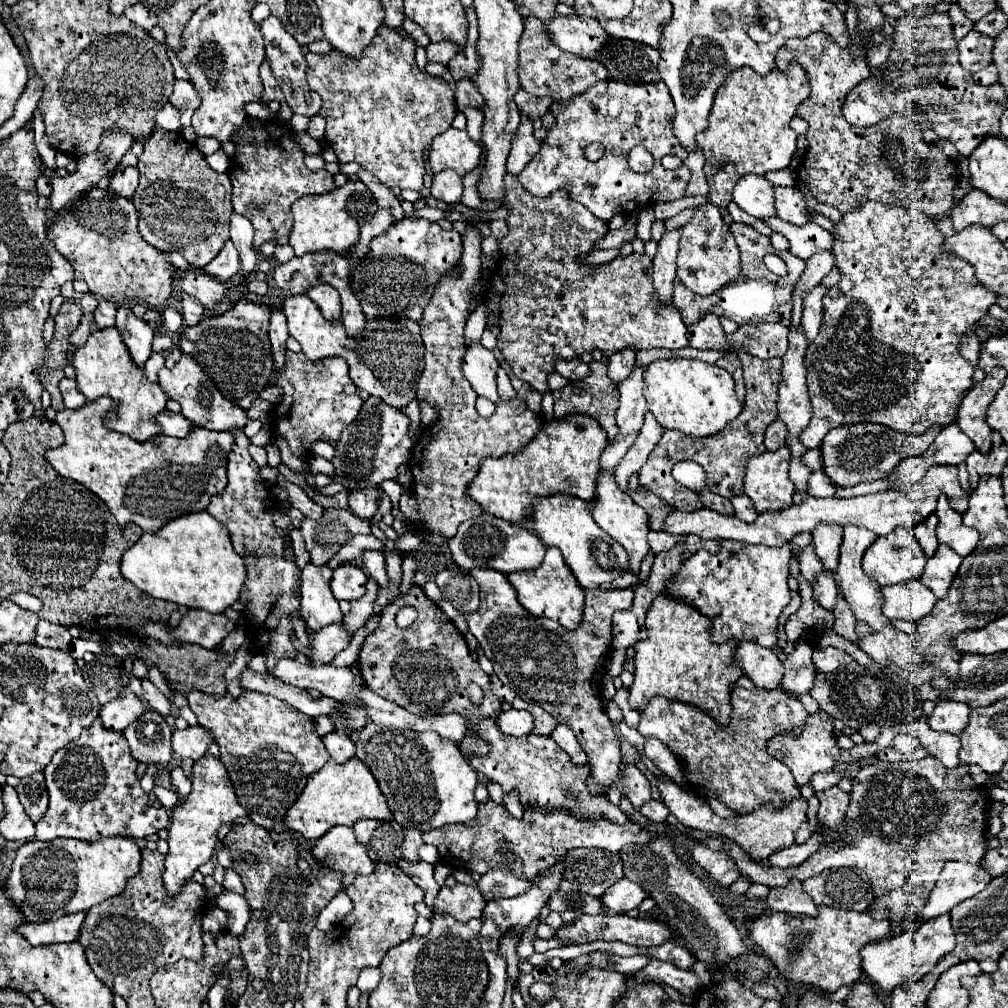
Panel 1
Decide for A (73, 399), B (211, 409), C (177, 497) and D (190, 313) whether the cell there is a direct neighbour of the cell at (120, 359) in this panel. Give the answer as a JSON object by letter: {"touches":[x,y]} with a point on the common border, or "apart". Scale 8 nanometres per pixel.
{"A":{"touches":[80,390]},"B":{"touches":[163,389]},"C":{"touches":[116,430]},"D":"apart"}

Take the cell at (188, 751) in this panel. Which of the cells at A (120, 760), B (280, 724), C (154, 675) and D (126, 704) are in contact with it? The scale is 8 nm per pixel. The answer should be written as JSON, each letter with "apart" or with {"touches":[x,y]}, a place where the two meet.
{"A":"apart","B":{"touches":[208,729]},"C":"apart","D":"apart"}

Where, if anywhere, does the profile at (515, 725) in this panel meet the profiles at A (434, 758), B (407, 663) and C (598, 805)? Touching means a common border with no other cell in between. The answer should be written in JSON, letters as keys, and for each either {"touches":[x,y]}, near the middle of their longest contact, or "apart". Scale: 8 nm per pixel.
{"A":"apart","B":{"touches":[500,712]},"C":{"touches":[509,734]}}

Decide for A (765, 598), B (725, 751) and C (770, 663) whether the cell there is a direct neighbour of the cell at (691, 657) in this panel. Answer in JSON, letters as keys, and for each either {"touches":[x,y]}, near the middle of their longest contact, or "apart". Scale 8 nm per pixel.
{"A":{"touches":[703,614]},"B":{"touches":[695,706]},"C":{"touches":[734,659]}}

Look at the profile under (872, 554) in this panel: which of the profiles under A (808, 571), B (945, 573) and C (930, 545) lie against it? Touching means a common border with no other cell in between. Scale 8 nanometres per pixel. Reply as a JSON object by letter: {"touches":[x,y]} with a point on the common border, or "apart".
{"A":"apart","B":{"touches":[924,568]},"C":{"touches":[918,543]}}

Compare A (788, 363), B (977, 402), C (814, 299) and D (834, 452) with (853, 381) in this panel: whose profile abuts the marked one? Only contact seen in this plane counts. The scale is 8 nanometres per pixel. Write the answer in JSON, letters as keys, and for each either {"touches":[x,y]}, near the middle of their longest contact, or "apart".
{"A":{"touches":[808,398]},"B":{"touches":[961,401]},"C":{"touches":[822,316]},"D":{"touches":[878,425]}}

